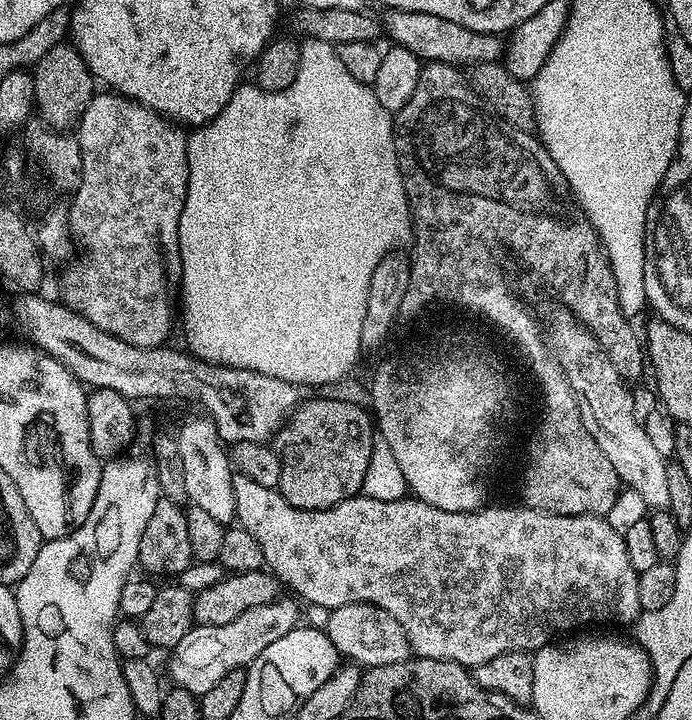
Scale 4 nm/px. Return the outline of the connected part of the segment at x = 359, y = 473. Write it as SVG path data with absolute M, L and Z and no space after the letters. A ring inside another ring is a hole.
M301 399L292 410L292 415L284 421L274 437L274 449L281 460L281 480L278 491L290 502L290 506L303 512L333 508L338 502L359 496L364 490L366 466L370 463L370 450L374 439L374 420L359 404L345 400Z

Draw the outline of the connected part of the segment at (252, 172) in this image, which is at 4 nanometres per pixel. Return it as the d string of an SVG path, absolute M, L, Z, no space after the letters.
M305 39L300 44L298 74L294 78L294 82L290 82L290 86L286 86L286 90L268 92L255 83L241 83L235 94L230 98L230 102L226 102L224 109L213 118L211 124L199 125L193 131L196 133L191 133L188 136L188 193L186 194L186 202L182 206L182 218L178 226L178 247L180 247L180 270L178 273L180 296L178 292L178 300L179 303L180 300L184 303L184 340L188 343L186 348L191 355L195 356L198 360L206 360L209 364L218 364L226 368L245 368L246 370L254 370L258 374L270 374L274 378L282 378L286 382L297 386L305 386L304 384L327 386L335 384L338 380L345 379L351 373L348 371L355 366L356 359L362 355L360 346L362 317L366 314L366 298L370 290L370 274L374 274L374 268L378 266L378 262L382 262L384 256L403 249L400 247L403 244L405 247L412 238L412 215L410 214L410 206L406 198L406 190L404 189L402 174L396 161L396 151L394 150L394 142L392 141L393 119L393 113L387 112L382 106L382 102L378 102L378 98L374 98L374 90L371 86L355 80L346 70L346 66L342 66L342 58L338 58L333 45L321 40Z

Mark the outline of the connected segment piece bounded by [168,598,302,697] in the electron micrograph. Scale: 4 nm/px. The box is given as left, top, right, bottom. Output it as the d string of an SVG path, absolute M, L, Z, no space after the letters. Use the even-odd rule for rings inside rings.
M281 598L274 602L266 602L266 606L254 606L254 610L238 614L238 618L234 618L234 622L226 626L193 626L186 638L182 638L182 642L178 642L178 646L171 649L172 661L168 664L171 683L200 697L225 674L230 674L230 670L247 669L252 660L258 658L258 654L262 654L266 646L270 646L270 642L278 642L282 634L290 634L290 630L297 627L302 612L300 608L296 609L297 601L292 600ZM298 618L299 620L296 620Z

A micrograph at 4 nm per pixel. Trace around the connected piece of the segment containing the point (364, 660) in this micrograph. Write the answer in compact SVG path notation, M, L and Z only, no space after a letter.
M354 602L331 609L328 613L326 631L330 642L334 642L341 657L365 669L402 662L410 656L408 639L400 623L393 618L391 612L373 604Z

